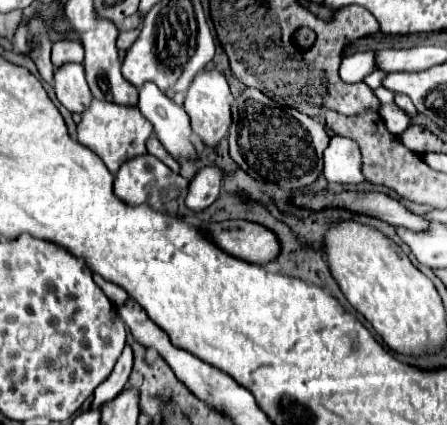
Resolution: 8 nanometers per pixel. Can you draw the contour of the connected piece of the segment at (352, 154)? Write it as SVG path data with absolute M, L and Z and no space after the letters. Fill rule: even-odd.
M340 135L330 139L324 151L324 177L328 183L336 185L356 185L364 181L362 157L356 141Z

